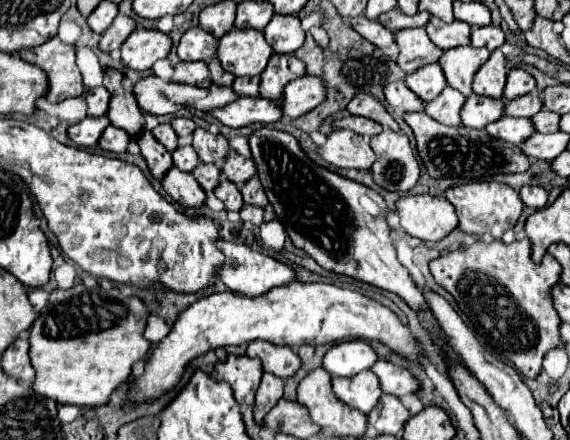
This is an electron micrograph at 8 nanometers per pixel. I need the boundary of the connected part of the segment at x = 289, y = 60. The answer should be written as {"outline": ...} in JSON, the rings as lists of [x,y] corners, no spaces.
{"outline":[[[273,53],[265,71],[261,73],[259,93],[261,93],[261,97],[277,101],[277,99],[281,99],[283,87],[301,75],[305,75],[305,63],[303,61],[299,61],[295,55]]]}

